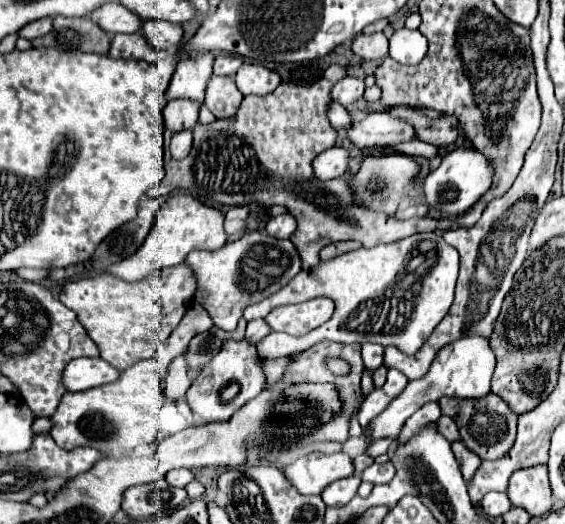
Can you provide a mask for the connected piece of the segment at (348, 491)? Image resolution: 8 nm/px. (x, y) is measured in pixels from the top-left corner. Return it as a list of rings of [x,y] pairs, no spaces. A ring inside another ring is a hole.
[[[348,476],[346,480],[336,480],[326,488],[326,492],[322,492],[322,500],[334,508],[344,506],[354,498],[358,486],[360,486],[360,478],[356,476]]]

